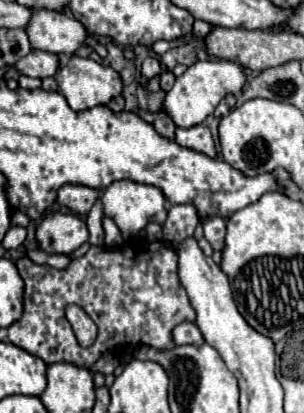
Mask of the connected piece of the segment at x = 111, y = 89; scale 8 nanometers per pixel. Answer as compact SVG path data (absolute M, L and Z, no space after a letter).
M72 56L54 78L60 86L60 94L68 100L72 110L88 110L108 104L114 96L122 94L120 74L92 58Z

